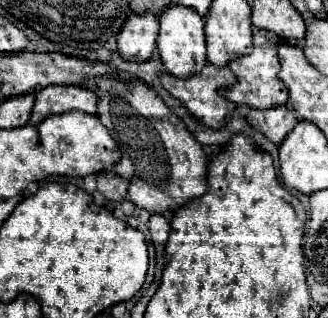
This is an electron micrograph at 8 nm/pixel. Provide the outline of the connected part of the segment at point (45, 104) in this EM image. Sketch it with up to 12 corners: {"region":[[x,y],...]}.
{"region":[[66,85],[36,93],[30,125],[72,109],[96,115],[96,93]]}

